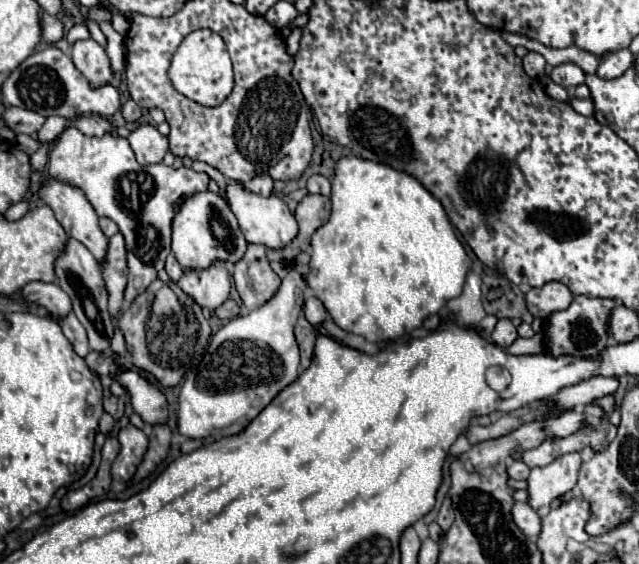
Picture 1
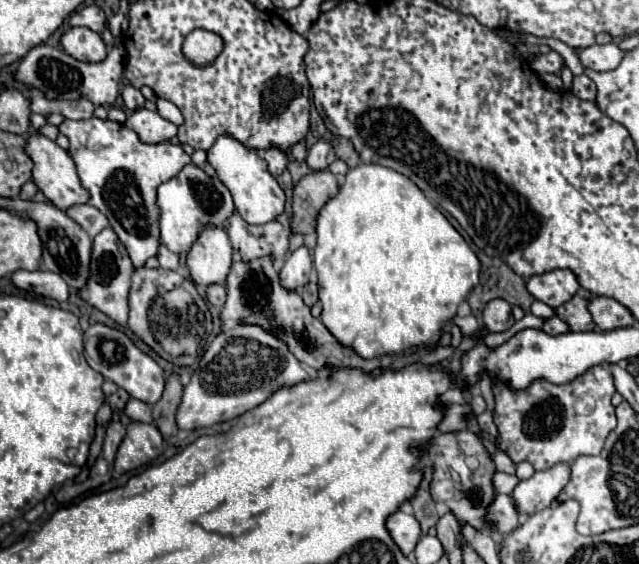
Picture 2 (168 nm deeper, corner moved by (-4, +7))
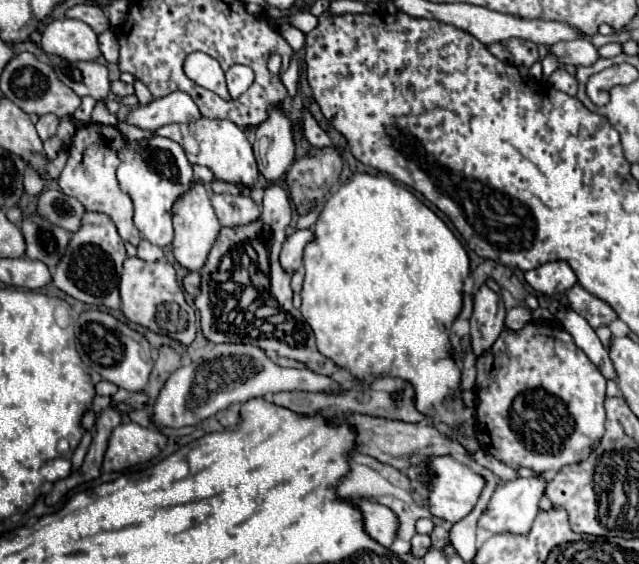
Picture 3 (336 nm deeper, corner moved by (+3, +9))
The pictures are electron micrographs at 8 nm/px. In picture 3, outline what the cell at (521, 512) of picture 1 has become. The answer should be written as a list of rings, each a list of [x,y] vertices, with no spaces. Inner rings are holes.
[[[450,455],[432,457],[426,463],[426,475],[428,475],[428,483],[420,485],[420,487],[428,495],[428,511],[434,517],[440,517],[440,519],[444,519],[448,523],[456,523],[464,515],[468,515],[472,511],[472,507],[476,505],[482,489],[486,487],[486,479],[480,473],[472,471],[470,465],[460,463]]]

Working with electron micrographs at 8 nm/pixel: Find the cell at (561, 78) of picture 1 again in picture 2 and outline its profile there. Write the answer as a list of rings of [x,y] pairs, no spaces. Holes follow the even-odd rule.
[[[549,51],[547,55],[537,57],[537,59],[531,63],[531,67],[533,67],[533,69],[539,73],[539,75],[543,75],[543,73],[561,75],[561,69],[565,67],[565,59],[563,59],[559,53]]]

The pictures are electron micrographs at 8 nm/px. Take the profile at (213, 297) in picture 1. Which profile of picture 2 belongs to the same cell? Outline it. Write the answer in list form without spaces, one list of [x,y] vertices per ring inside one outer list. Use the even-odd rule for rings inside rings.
[[[205,227],[203,235],[199,235],[199,243],[187,253],[187,269],[193,281],[201,287],[213,283],[225,285],[231,273],[231,263],[233,247],[223,229]]]

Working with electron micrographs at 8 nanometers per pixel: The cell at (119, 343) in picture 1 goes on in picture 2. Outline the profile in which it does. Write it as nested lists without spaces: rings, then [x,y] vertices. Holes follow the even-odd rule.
[[[107,227],[93,239],[93,253],[91,253],[91,283],[87,283],[87,291],[83,291],[83,299],[111,317],[115,323],[125,325],[127,323],[127,295],[131,287],[131,277],[135,273],[135,267],[131,265],[131,259],[119,241],[117,233]]]

